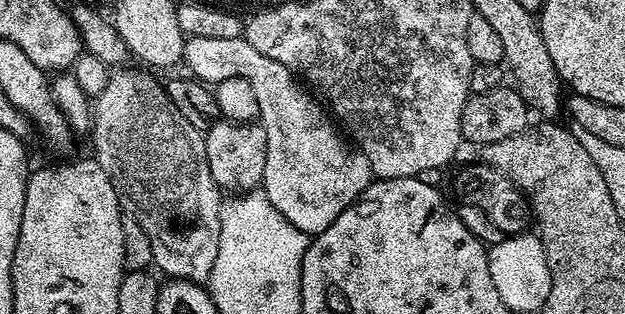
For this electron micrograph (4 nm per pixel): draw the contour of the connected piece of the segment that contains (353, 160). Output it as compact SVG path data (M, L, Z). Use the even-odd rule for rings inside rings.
M192 38L185 47L185 63L191 66L191 71L200 79L200 84L218 85L230 79L244 79L255 88L259 106L258 122L267 135L268 149L261 190L265 198L275 206L279 216L285 222L292 223L304 235L318 237L330 229L338 221L340 213L347 207L354 207L366 192L363 190L373 183L371 166L366 157L352 150L348 140L325 114L320 100L310 90L299 91L300 84L286 68L272 59L258 55L246 40Z

